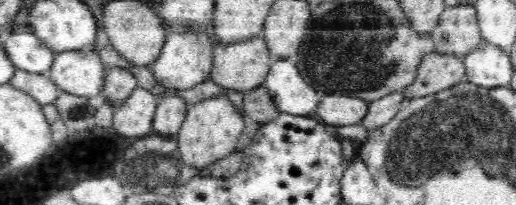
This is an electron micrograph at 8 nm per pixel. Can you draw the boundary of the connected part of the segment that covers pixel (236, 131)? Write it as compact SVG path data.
M210 97L196 104L190 104L179 133L175 136L181 163L196 168L198 171L205 165L227 158L236 151L237 142L245 129L245 115L233 106L228 97Z

